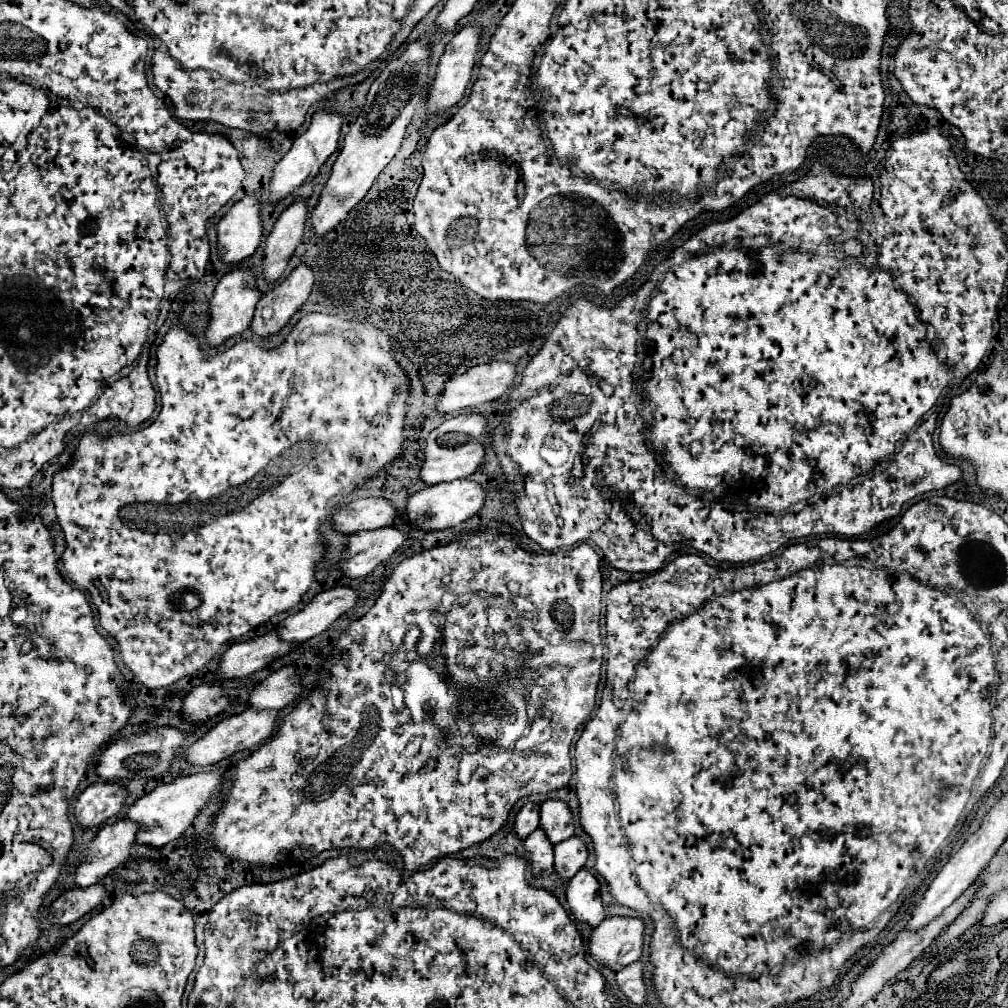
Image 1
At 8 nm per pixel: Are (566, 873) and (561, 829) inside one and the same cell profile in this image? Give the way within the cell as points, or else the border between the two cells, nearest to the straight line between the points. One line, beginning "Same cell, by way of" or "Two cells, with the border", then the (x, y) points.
Two cells, with the border (554, 846), (557, 845), (557, 843), (565, 842), (565, 839), (570, 839), (572, 836), (574, 836)

